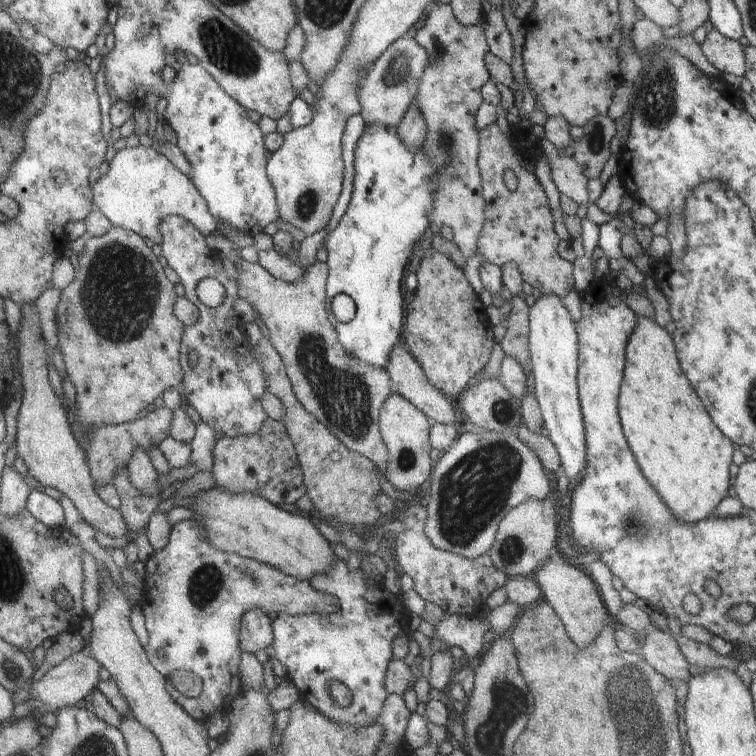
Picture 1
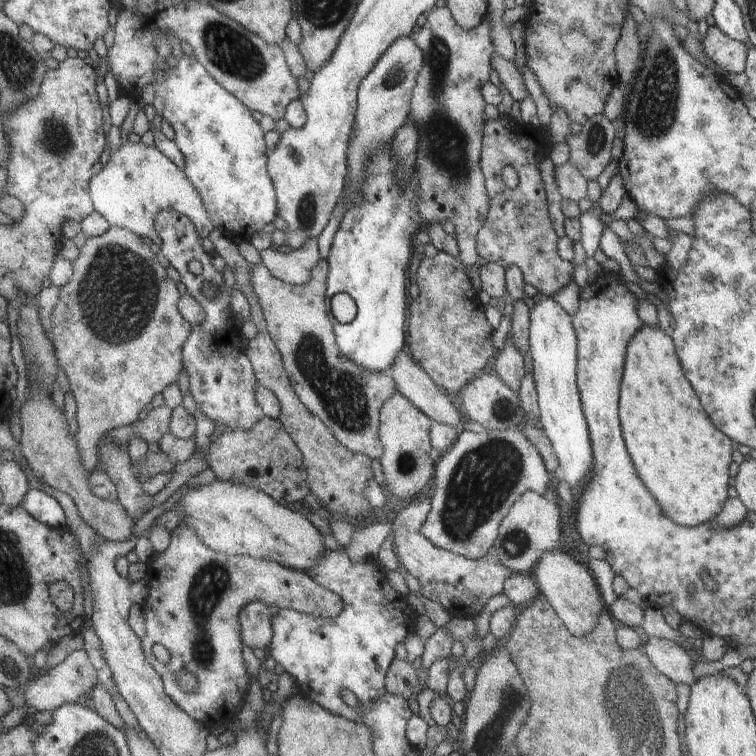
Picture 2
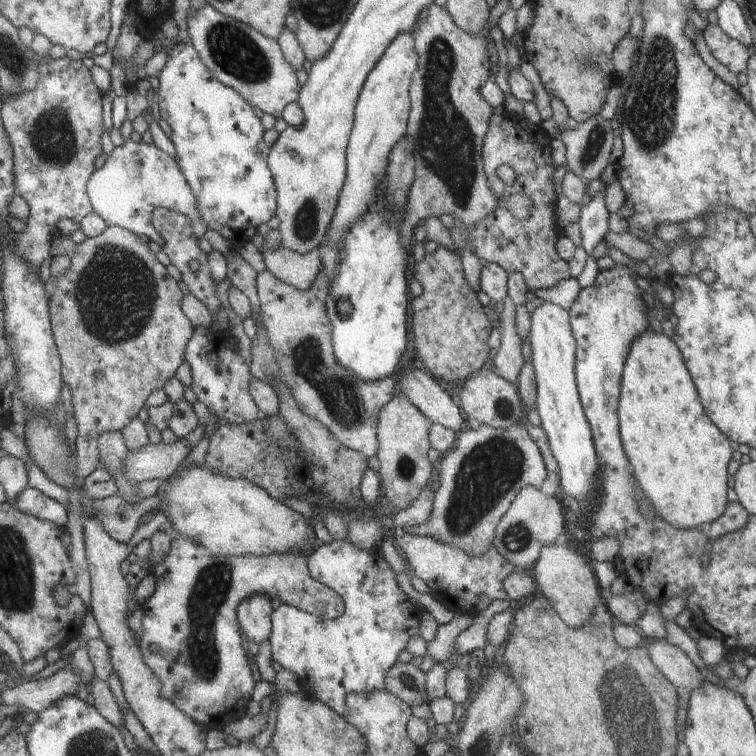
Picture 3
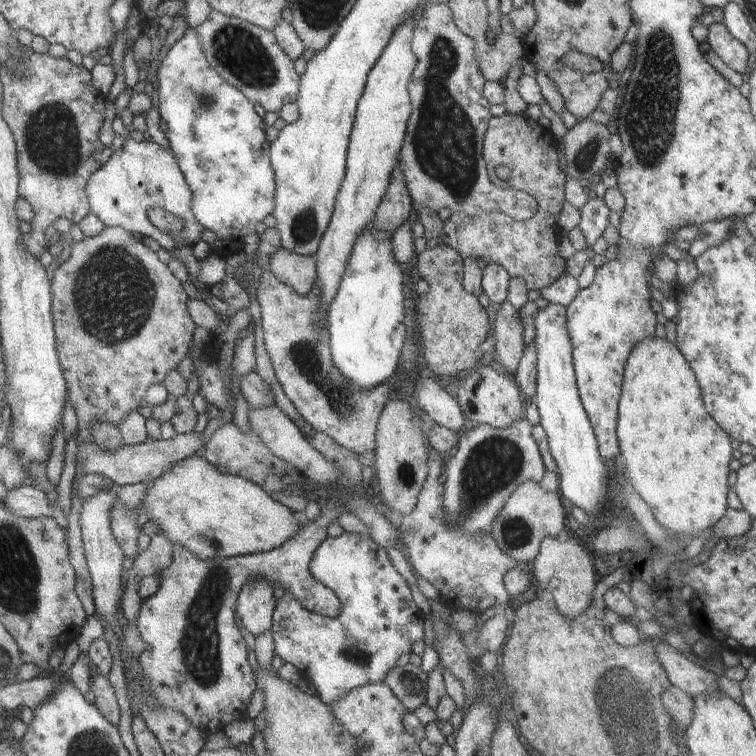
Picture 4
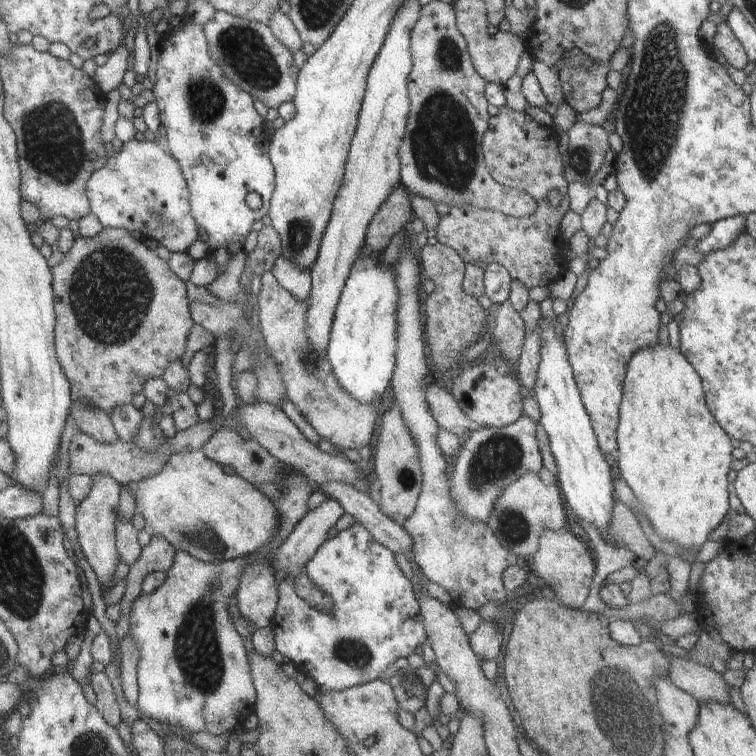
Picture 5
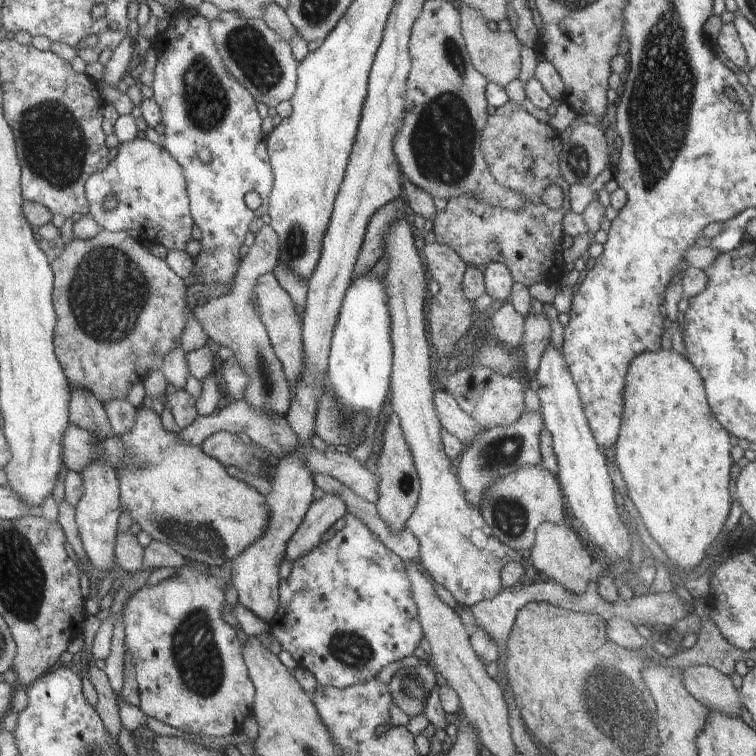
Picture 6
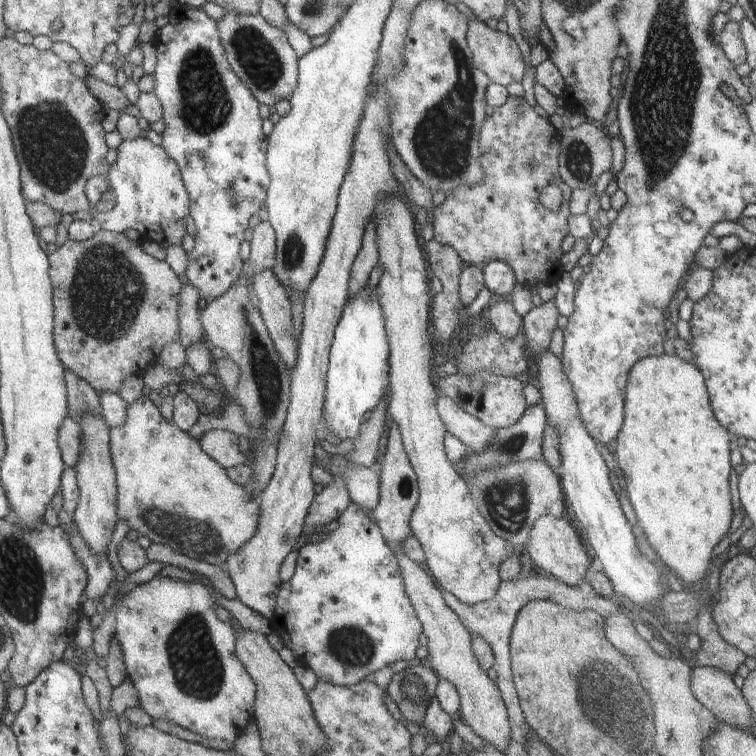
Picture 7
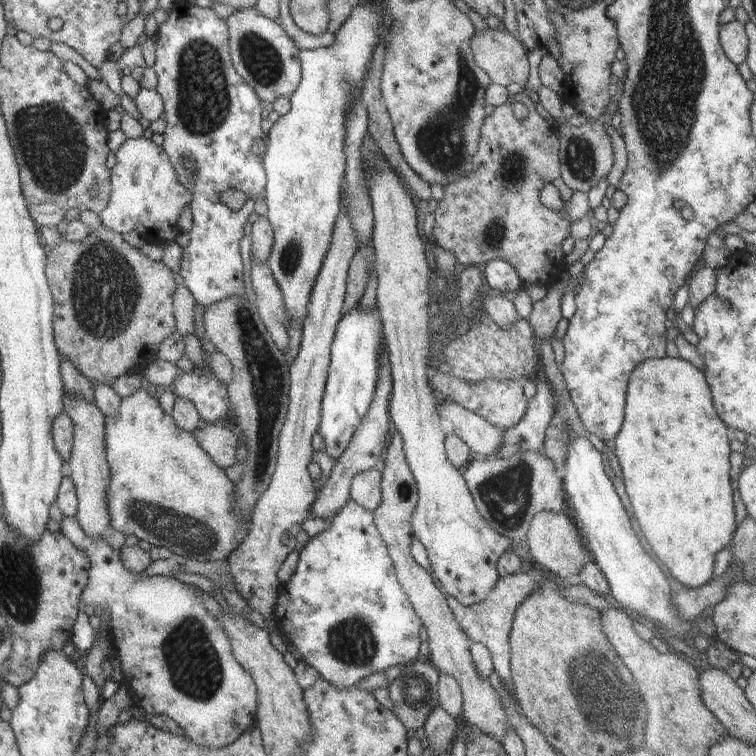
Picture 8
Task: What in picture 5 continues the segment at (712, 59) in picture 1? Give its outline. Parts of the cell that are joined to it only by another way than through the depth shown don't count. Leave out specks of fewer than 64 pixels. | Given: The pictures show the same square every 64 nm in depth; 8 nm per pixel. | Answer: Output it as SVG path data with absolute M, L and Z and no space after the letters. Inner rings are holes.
M725 22L716 25L716 33L709 46L711 50L718 50L726 58L729 66L734 66L738 70L744 70L749 62L742 43Z

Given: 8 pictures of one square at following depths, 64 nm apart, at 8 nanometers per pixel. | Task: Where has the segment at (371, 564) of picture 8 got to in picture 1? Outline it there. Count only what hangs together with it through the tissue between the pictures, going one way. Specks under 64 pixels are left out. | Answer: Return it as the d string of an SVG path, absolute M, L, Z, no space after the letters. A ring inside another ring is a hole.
M338 558L334 560L335 566L328 575L317 575L310 580L310 583L317 591L335 597L340 609L328 616L277 614L271 622L272 647L276 651L275 658L288 669L287 678L290 678L299 690L300 699L333 723L361 729L377 722L377 716L381 713L384 701L389 695L385 690L385 670L393 658L391 642L396 636L408 630L410 614L402 599L391 593L383 582L377 583L375 588L368 587L360 568L350 572L343 560ZM329 680L338 680L350 688L353 700L348 707L342 708L330 698L327 690Z

